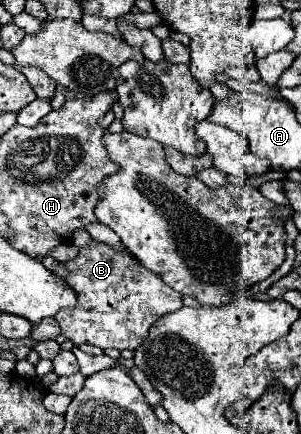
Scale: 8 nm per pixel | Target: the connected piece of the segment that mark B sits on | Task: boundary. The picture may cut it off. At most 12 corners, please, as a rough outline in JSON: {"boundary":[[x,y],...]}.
{"boundary":[[92,241],[58,311],[74,345],[134,351],[182,307],[128,251]]}

